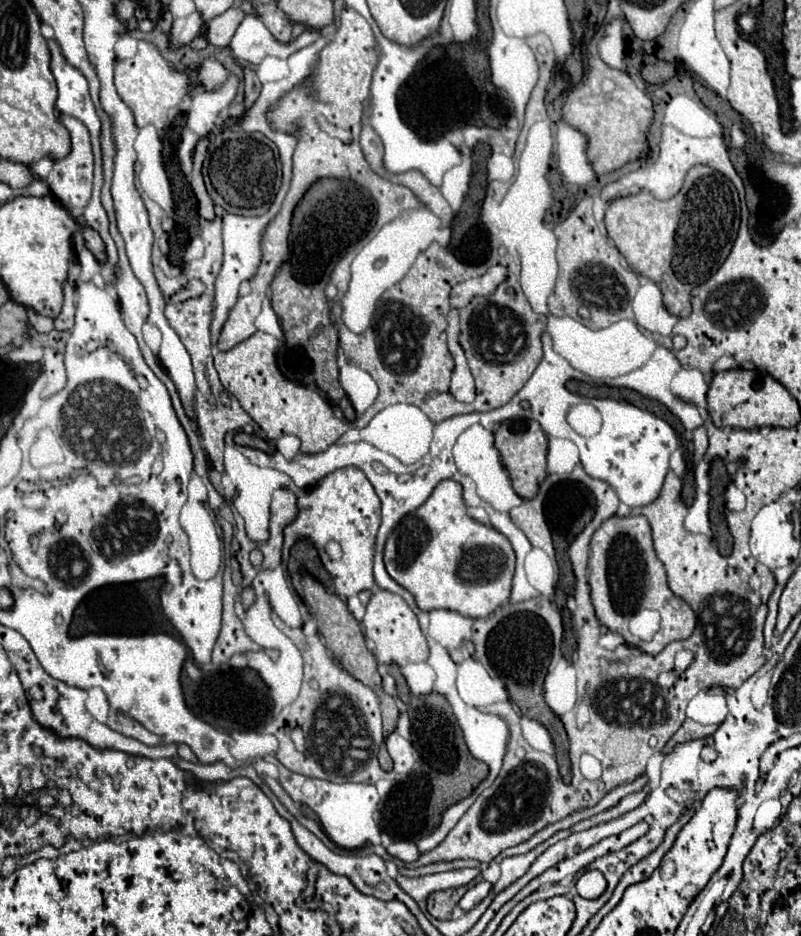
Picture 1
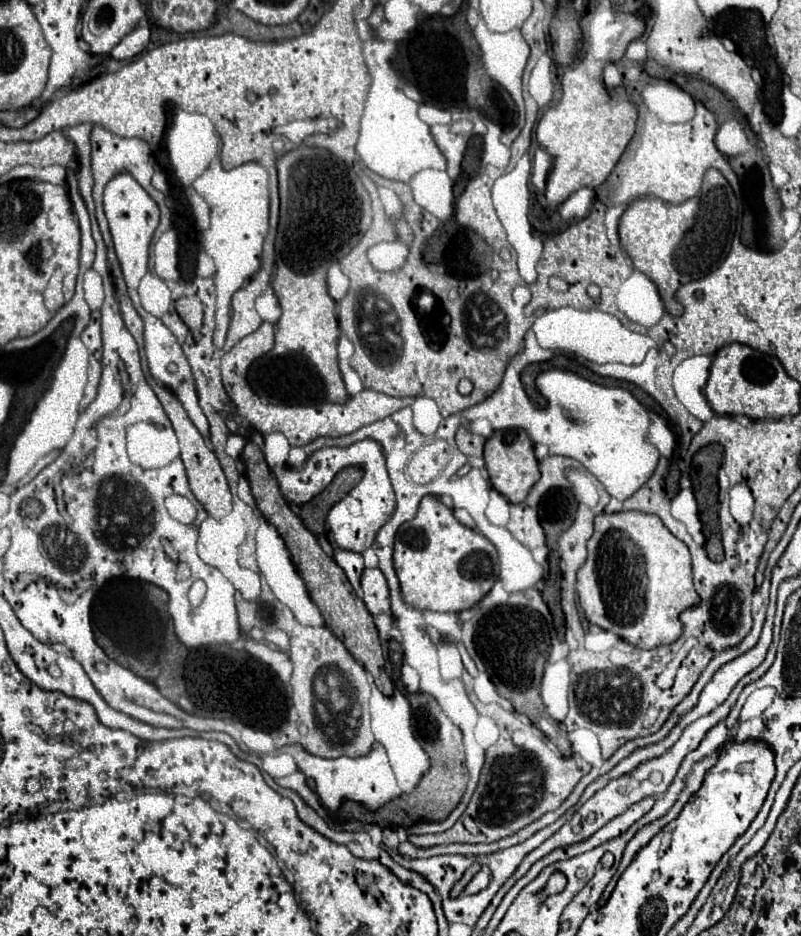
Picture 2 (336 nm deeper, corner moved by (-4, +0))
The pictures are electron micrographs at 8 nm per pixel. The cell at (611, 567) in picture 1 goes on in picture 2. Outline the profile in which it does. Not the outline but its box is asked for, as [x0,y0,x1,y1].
[576,511,698,649]

